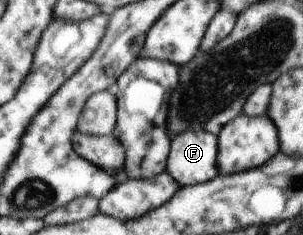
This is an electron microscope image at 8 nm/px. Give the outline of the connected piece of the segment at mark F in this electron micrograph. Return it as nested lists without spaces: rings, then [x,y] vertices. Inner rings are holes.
[[[185,131],[170,141],[167,172],[180,187],[206,183],[219,173],[217,147],[219,135],[207,131]]]

